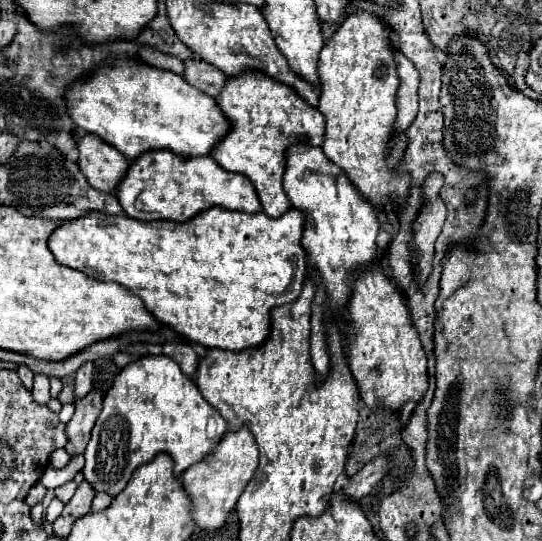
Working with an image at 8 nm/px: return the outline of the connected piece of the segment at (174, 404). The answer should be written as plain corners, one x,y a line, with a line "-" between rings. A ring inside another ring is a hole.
161,355
161,357
143,357
131,365
127,365
117,377
113,387
103,399
103,411
93,427
91,441
85,449
85,467
83,477
93,487
95,493
107,493
111,497
117,497
127,481
131,479
133,471
139,465
149,463
155,455
167,453
173,457
173,473
181,475
187,467
191,467
191,461
203,461
207,455
211,455
217,447
217,443
223,439
227,431
227,423
219,415
217,409
213,409
197,389
197,385
181,373
181,369
175,365
173,359
-
209,423
215,423
215,439
207,435

